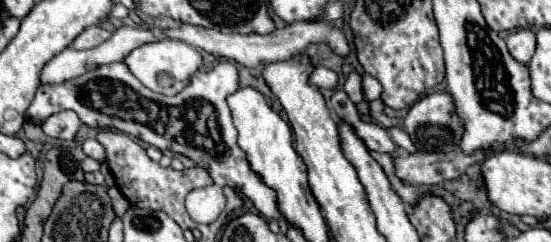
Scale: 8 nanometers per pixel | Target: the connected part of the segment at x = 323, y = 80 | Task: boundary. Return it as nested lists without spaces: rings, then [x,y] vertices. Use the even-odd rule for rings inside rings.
[[[317,67],[315,73],[311,75],[311,83],[319,89],[337,89],[339,85],[339,75],[331,69],[325,69],[325,67]]]

